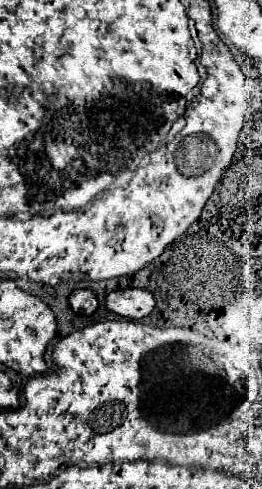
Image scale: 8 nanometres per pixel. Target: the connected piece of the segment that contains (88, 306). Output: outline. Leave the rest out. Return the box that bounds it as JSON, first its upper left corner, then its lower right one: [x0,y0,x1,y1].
[69,290,97,316]

